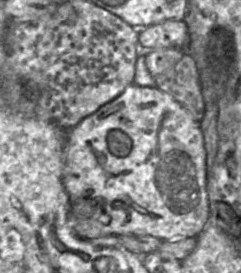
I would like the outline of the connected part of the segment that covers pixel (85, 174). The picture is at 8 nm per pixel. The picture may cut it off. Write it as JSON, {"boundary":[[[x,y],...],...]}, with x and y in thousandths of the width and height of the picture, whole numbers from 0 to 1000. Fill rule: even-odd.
{"boundary":[[[535,311],[490,355],[415,392],[286,476],[274,531],[261,674],[286,714],[286,828],[353,879],[436,864],[552,861],[560,868],[639,864],[672,883],[822,868],[871,806],[871,755],[859,703],[859,560],[830,447],[805,440],[747,377],[651,319]]]}

